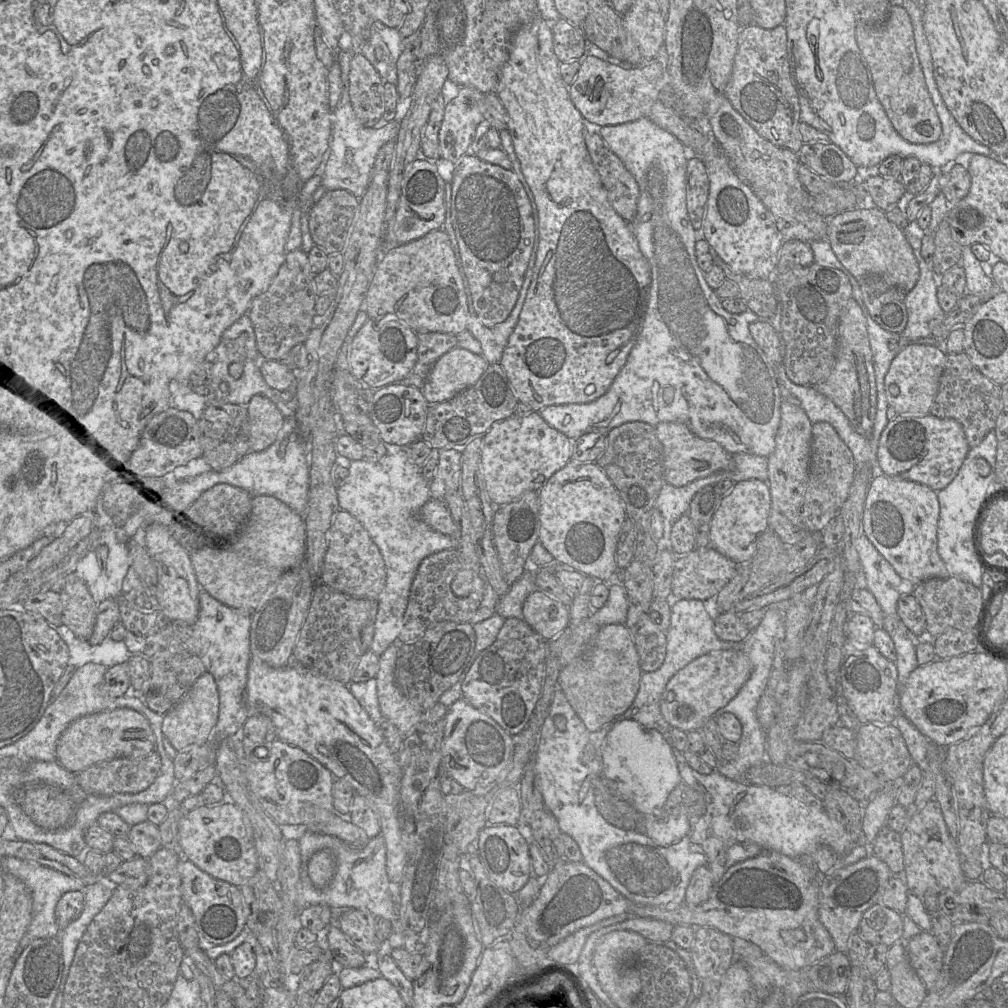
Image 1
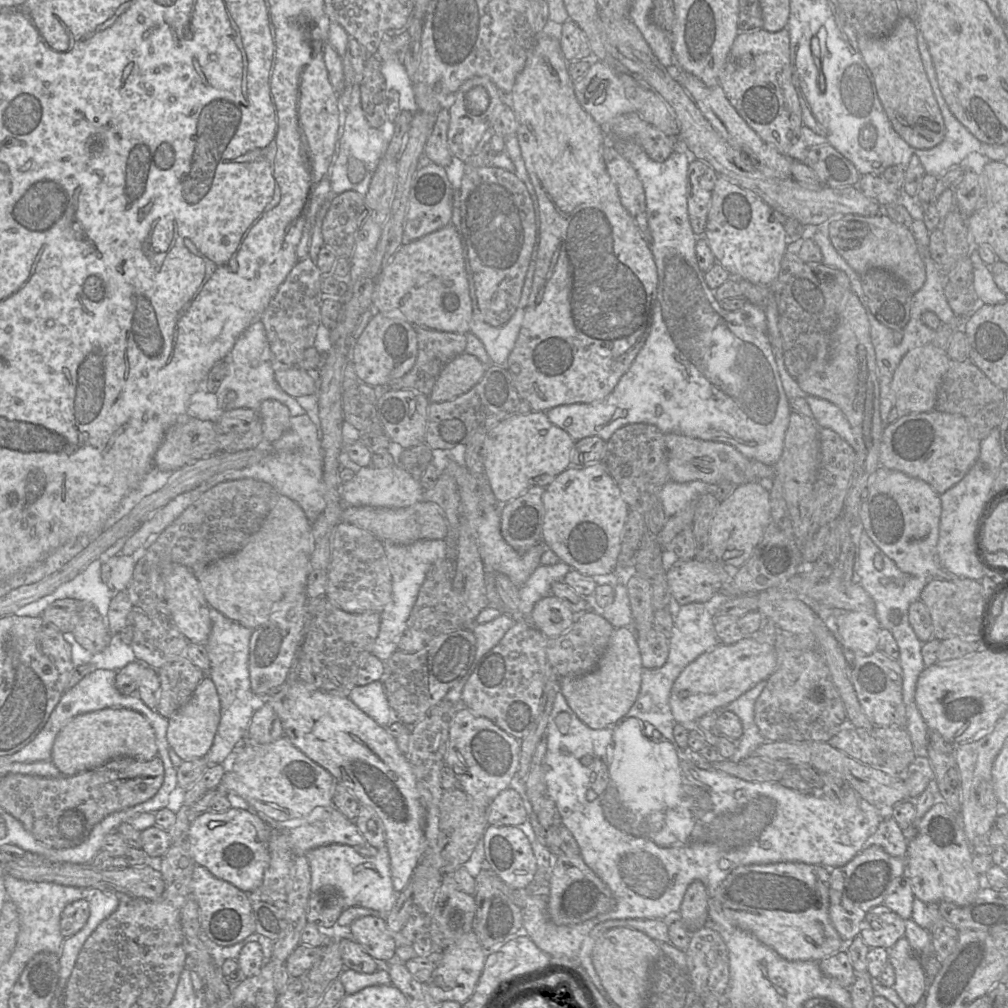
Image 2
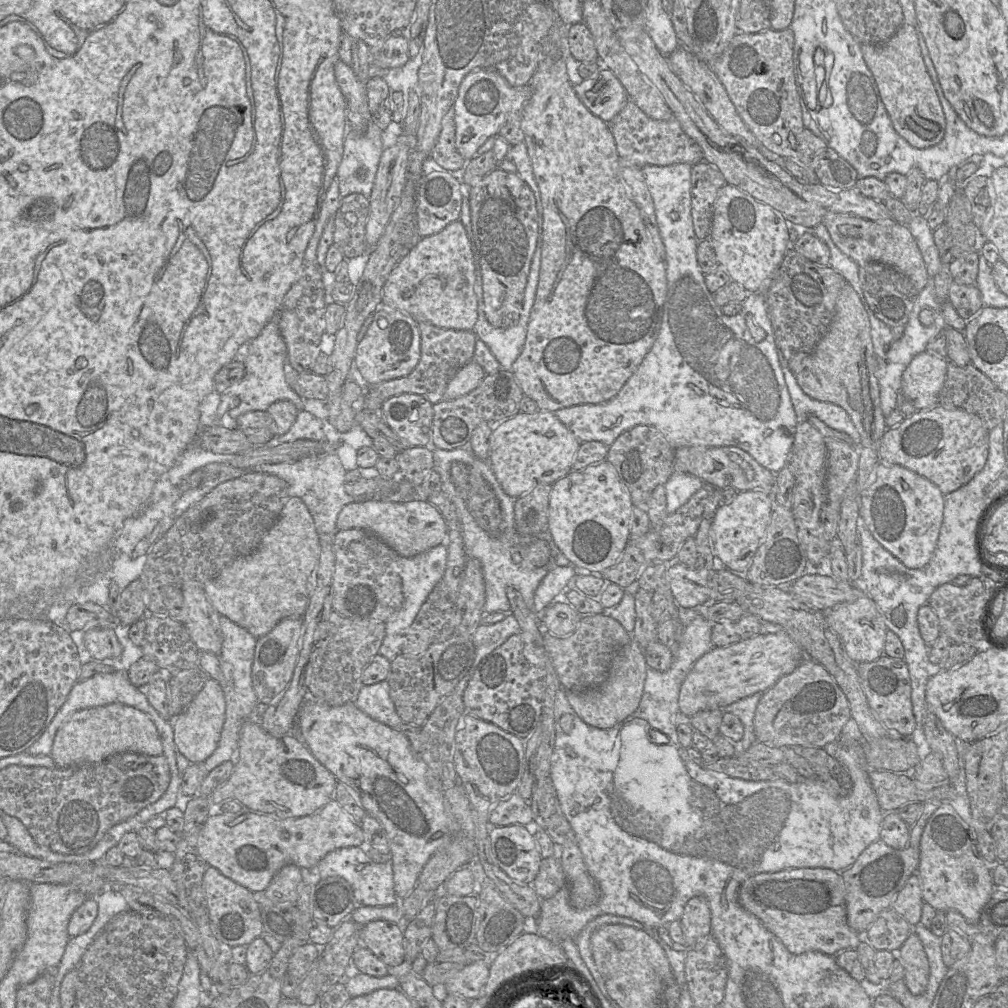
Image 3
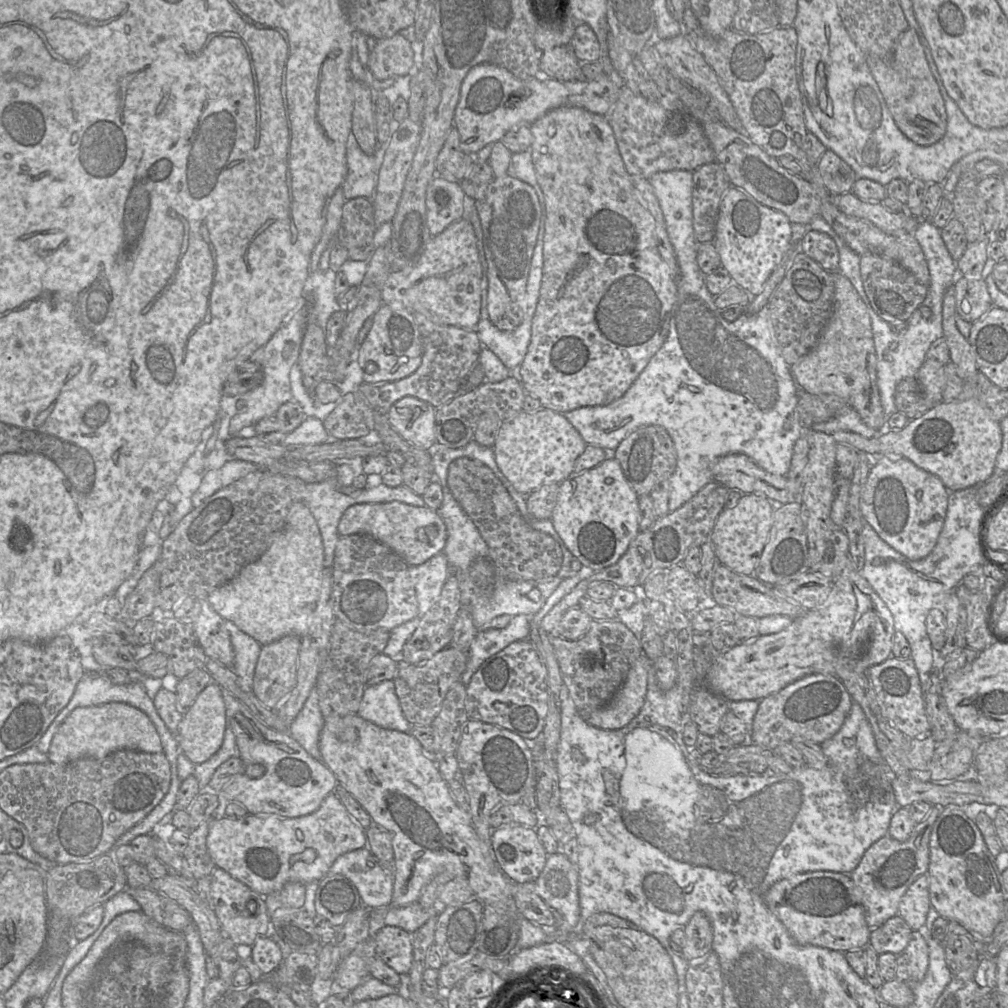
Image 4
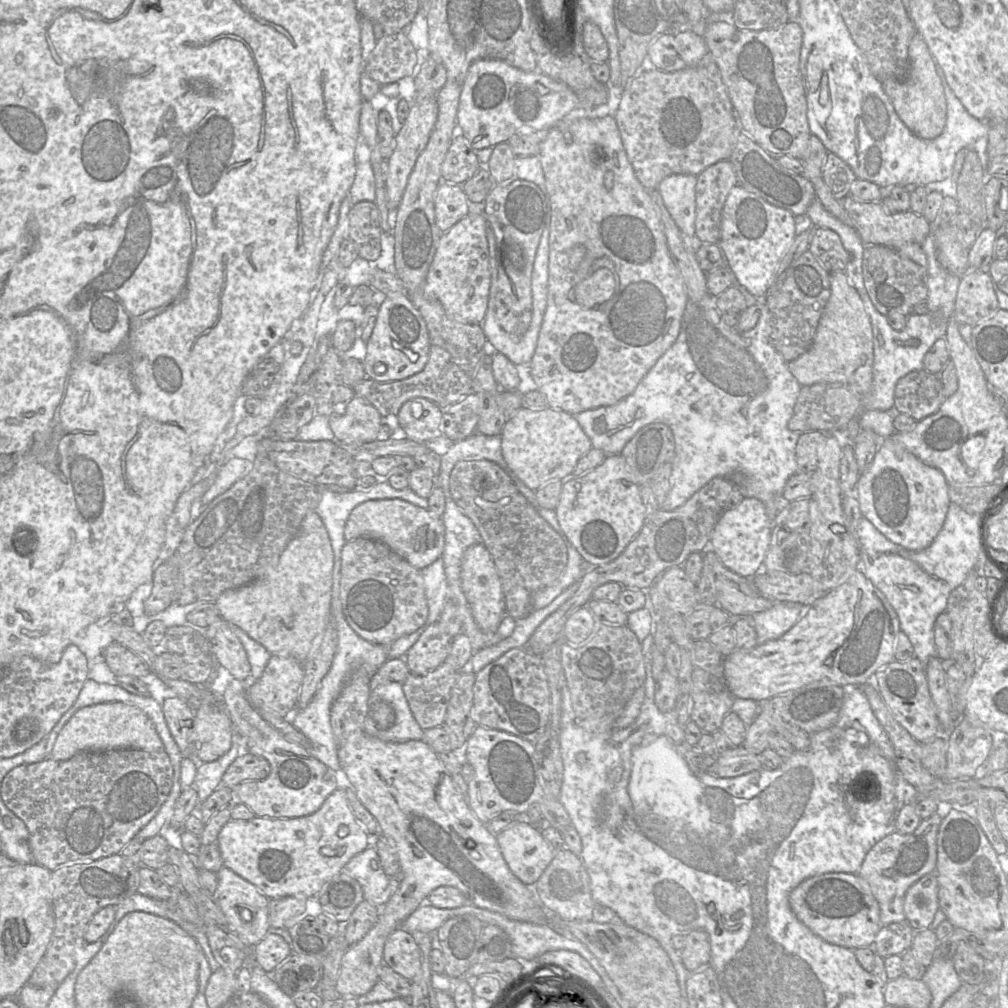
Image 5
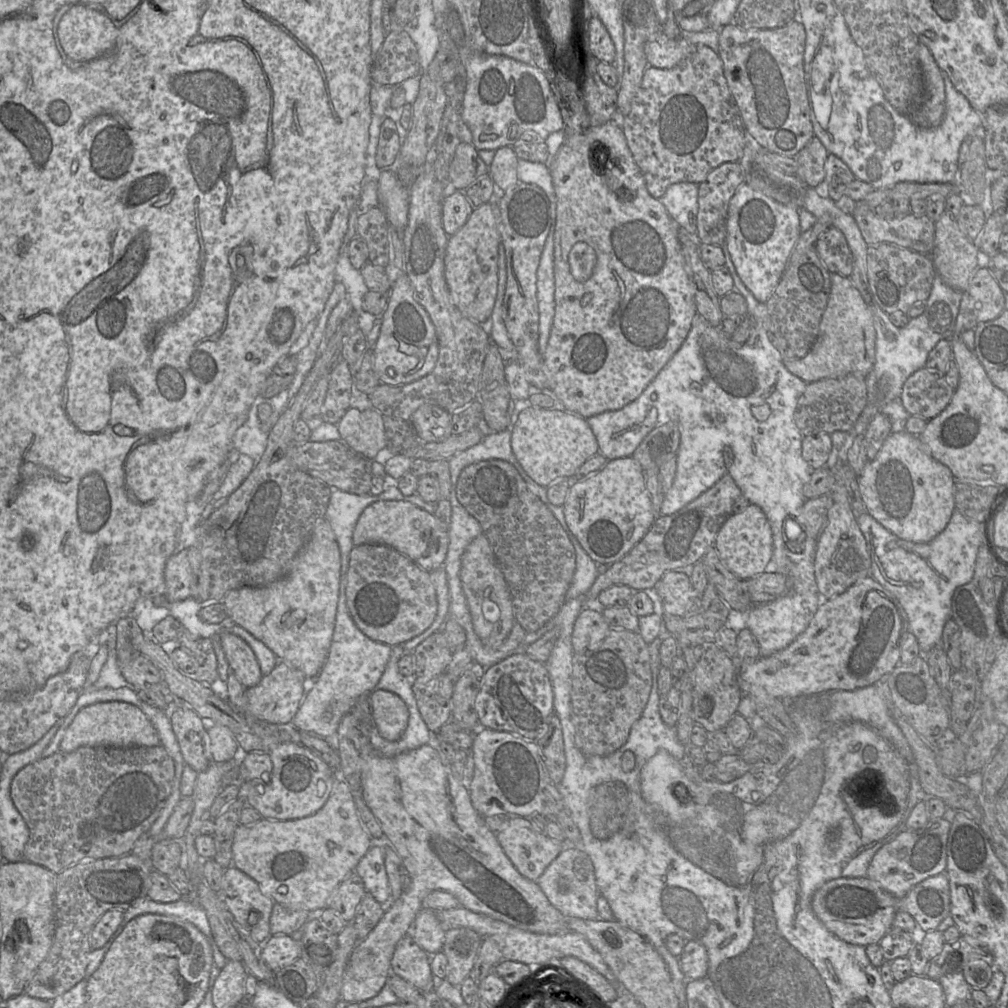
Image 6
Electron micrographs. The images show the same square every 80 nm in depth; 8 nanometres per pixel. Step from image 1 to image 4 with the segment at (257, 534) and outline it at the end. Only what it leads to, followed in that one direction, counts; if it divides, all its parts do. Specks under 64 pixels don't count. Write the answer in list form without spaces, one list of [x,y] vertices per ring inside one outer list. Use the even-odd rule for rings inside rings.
[[[300,501],[292,505],[292,507],[289,510],[287,522],[284,528],[274,538],[266,552],[255,562],[252,562],[244,566],[232,580],[212,591],[207,596],[207,599],[210,605],[212,605],[214,610],[223,619],[233,622],[237,627],[239,627],[239,629],[253,637],[262,646],[275,642],[287,635],[296,635],[301,638],[307,632],[309,626],[312,624],[312,617],[320,594],[323,568],[324,548],[319,527],[308,506],[305,504],[304,501]]]

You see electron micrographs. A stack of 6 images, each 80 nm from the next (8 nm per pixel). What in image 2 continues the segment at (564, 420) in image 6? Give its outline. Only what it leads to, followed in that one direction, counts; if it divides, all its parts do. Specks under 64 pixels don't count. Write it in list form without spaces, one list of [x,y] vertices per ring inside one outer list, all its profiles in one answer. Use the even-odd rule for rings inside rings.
[[[546,411],[516,413],[487,431],[484,446],[484,472],[495,498],[509,503],[529,488],[546,488],[572,463],[575,442],[561,428],[550,422]]]

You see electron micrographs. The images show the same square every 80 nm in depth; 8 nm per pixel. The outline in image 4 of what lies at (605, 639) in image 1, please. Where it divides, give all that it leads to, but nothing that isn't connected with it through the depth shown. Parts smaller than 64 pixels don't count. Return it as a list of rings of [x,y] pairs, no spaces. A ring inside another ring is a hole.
[[[641,647],[641,655],[631,665],[622,686],[615,693],[611,701],[606,706],[593,711],[589,716],[583,717],[585,721],[594,727],[605,730],[618,730],[630,723],[637,716],[644,704],[648,670],[651,667],[652,663],[645,654],[642,654]]]

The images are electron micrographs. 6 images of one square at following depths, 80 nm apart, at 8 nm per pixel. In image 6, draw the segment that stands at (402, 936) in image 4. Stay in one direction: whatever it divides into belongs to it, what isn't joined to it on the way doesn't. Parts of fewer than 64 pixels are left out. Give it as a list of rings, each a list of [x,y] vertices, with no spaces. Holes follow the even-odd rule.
[[[405,935],[396,945],[391,972],[400,976],[421,992],[434,990],[434,976],[427,954],[410,935]]]

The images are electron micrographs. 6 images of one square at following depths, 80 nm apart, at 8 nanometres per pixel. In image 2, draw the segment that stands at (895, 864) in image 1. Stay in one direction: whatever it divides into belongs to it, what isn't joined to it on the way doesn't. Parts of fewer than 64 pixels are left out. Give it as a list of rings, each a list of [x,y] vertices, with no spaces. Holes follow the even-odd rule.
[[[891,816],[884,818],[876,832],[871,835],[863,848],[878,845],[893,857],[905,858],[907,852],[907,839],[895,819]]]

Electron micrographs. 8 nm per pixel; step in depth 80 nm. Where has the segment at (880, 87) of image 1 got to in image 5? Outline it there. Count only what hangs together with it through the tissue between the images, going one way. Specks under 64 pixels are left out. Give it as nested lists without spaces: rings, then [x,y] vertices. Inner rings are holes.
[[[915,34],[908,47],[909,71],[905,80],[885,80],[882,87],[889,97],[896,113],[921,139],[934,139],[944,130],[947,120],[947,103],[941,79],[927,44],[919,34]]]

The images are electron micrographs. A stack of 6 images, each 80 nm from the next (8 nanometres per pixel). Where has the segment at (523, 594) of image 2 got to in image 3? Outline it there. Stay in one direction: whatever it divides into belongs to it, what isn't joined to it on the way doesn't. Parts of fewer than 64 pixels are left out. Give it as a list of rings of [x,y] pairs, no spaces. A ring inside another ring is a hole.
[[[572,565],[550,570],[535,591],[532,611],[544,612],[557,596],[561,597],[568,587],[572,587],[571,580],[575,575],[576,571]]]

